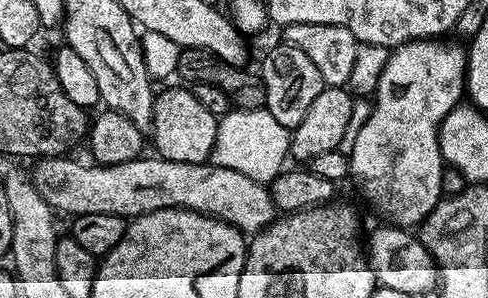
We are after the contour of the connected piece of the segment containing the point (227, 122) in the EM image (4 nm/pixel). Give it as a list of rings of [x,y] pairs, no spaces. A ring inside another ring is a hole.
[[[267,108],[263,110],[228,111],[219,119],[216,127],[216,147],[212,150],[211,161],[217,166],[225,166],[234,172],[242,172],[242,176],[250,176],[250,180],[271,184],[285,169],[289,161],[290,131],[274,116],[270,116]]]

